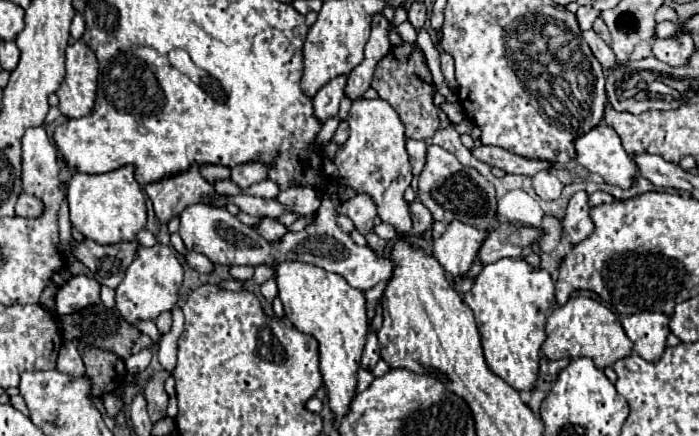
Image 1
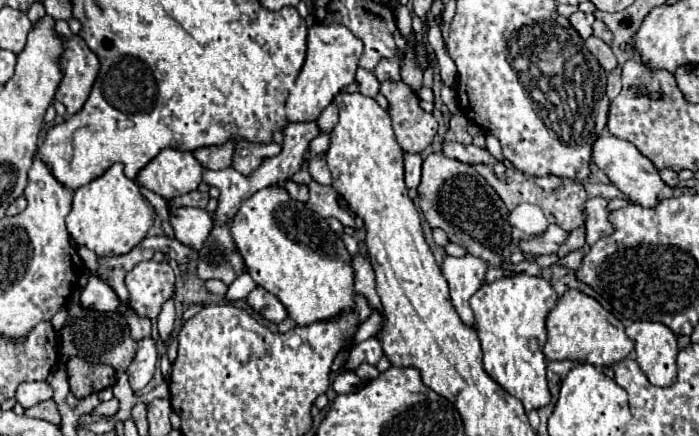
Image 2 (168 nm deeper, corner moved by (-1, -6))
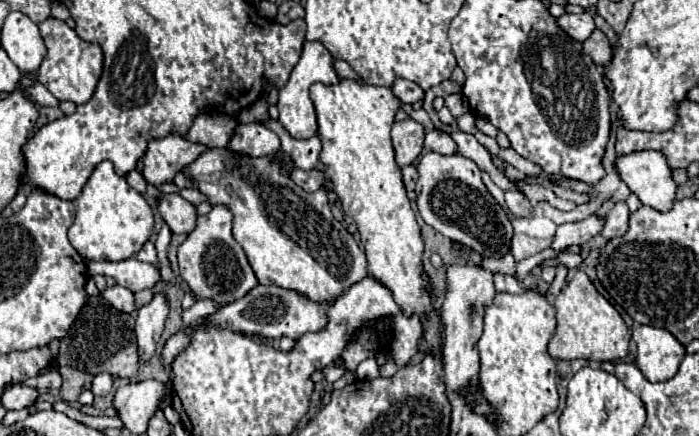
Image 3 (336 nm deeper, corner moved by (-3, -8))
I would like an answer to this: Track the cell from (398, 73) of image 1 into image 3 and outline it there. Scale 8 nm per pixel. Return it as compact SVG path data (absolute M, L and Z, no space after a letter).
M416 120L396 122L392 126L392 144L396 152L396 164L400 168L412 164L420 156L424 144L424 132L426 130Z

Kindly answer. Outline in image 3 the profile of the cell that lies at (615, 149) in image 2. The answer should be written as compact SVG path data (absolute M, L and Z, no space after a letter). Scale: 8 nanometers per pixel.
M654 150L634 152L616 160L616 170L640 202L660 212L672 210L676 200L676 182L664 154Z

